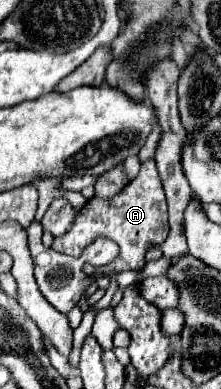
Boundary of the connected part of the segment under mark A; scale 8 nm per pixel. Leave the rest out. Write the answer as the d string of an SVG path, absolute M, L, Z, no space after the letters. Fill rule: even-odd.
M154 160L142 162L140 174L126 184L124 190L120 190L116 196L102 200L102 198L90 198L86 206L80 210L80 214L74 218L72 228L54 240L52 248L60 254L68 254L78 258L84 250L84 242L94 242L96 234L108 236L120 246L120 256L110 262L108 266L102 266L102 272L118 272L118 270L142 270L146 260L144 254L152 244L162 244L168 236L168 210L166 210L166 198L162 190L162 182L156 170Z

